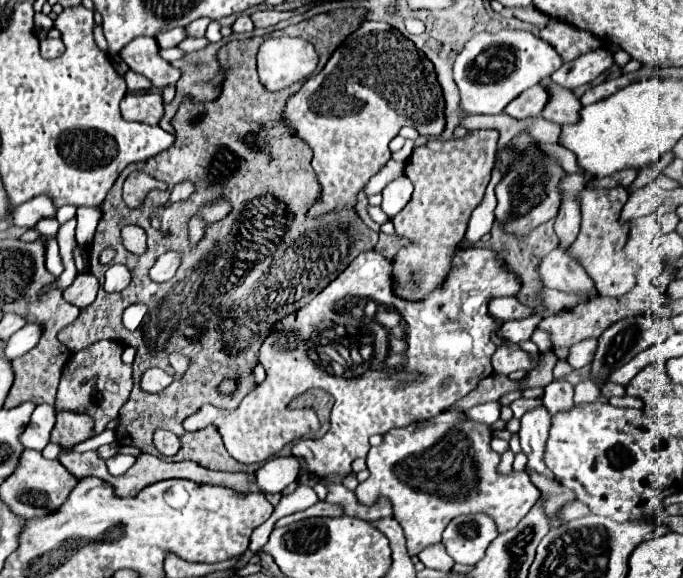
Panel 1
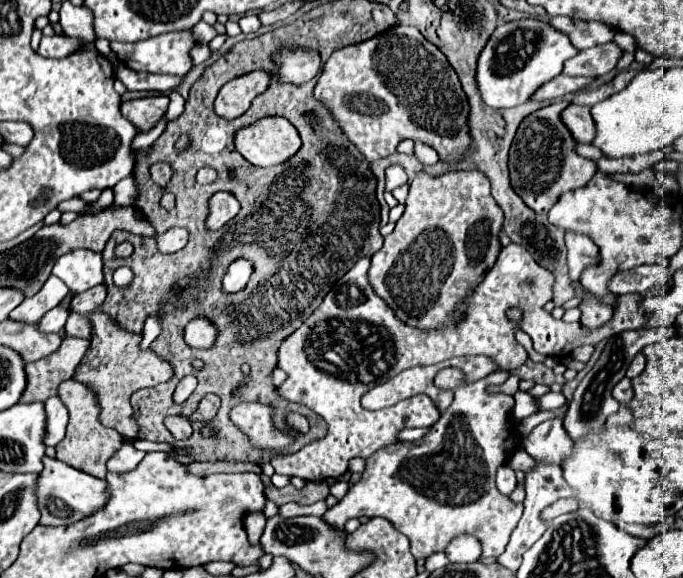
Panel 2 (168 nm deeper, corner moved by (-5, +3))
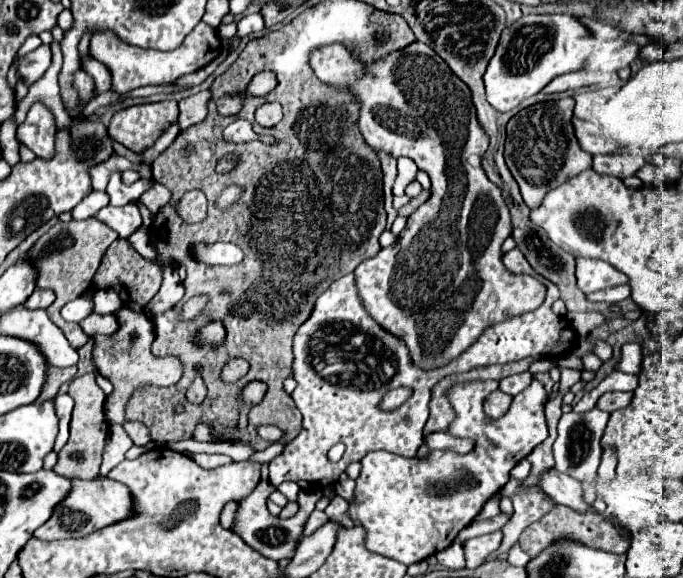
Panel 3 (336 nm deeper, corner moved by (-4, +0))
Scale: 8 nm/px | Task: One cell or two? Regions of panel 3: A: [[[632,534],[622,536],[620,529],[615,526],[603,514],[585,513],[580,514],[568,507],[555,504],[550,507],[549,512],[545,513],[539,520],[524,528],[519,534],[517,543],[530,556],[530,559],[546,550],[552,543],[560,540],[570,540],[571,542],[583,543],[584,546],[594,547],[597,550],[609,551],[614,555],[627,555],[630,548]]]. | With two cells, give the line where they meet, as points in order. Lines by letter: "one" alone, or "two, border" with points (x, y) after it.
A: one

